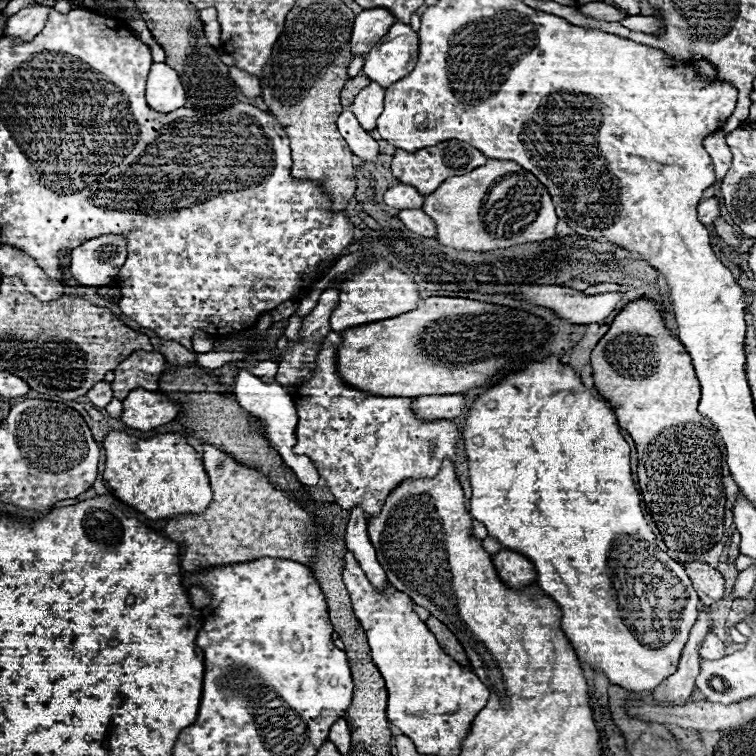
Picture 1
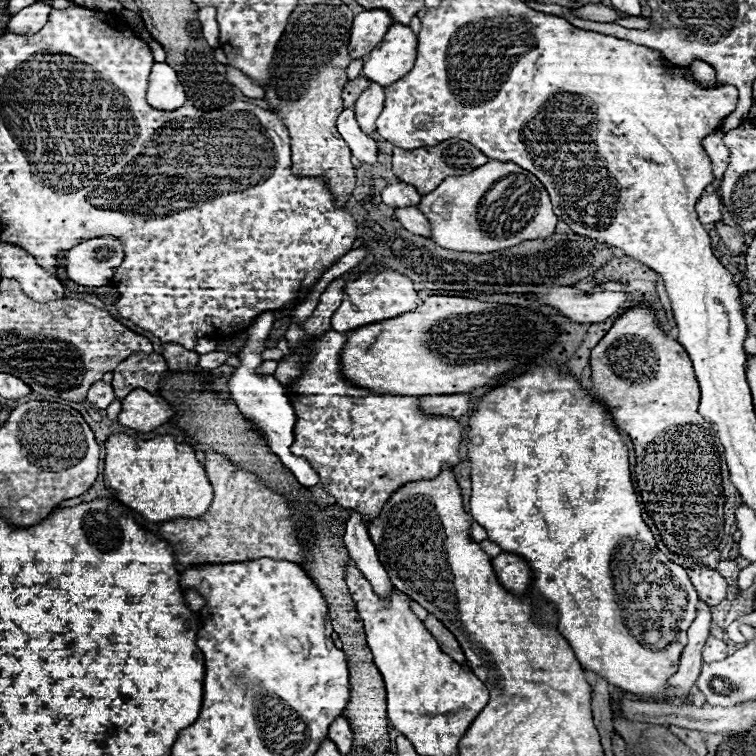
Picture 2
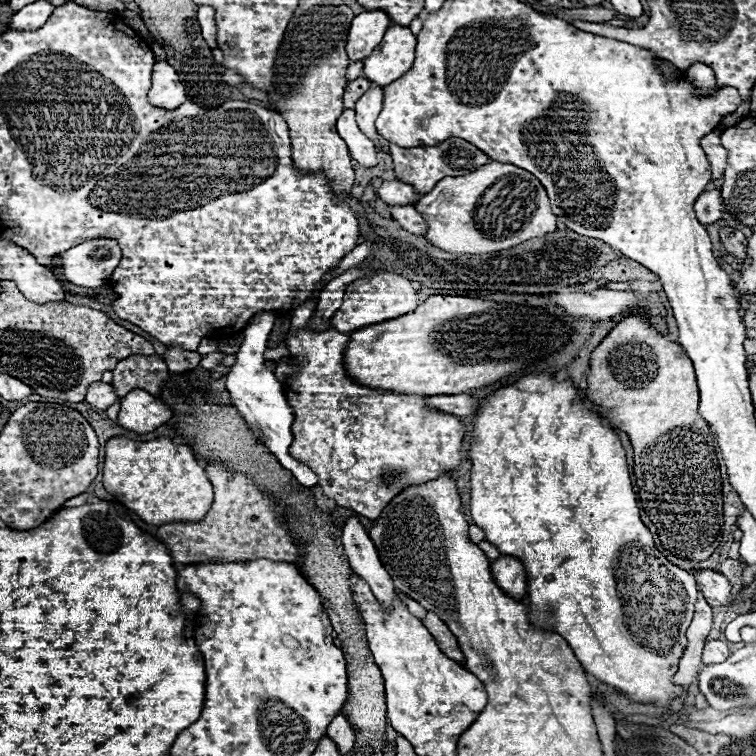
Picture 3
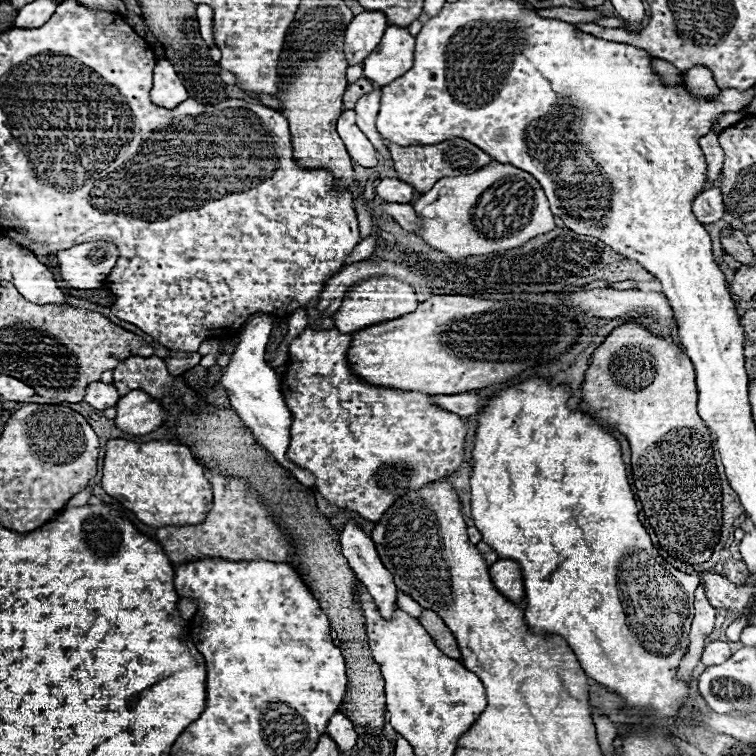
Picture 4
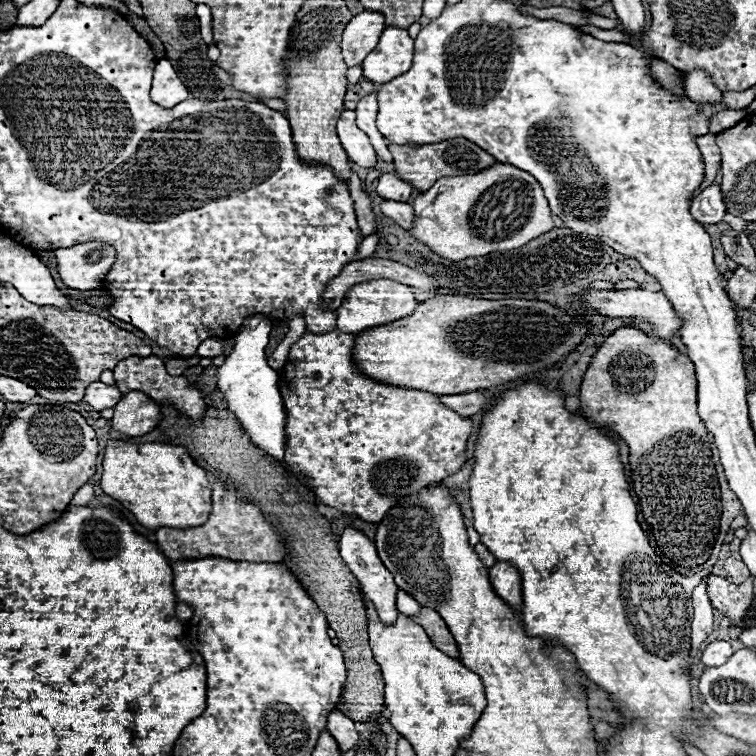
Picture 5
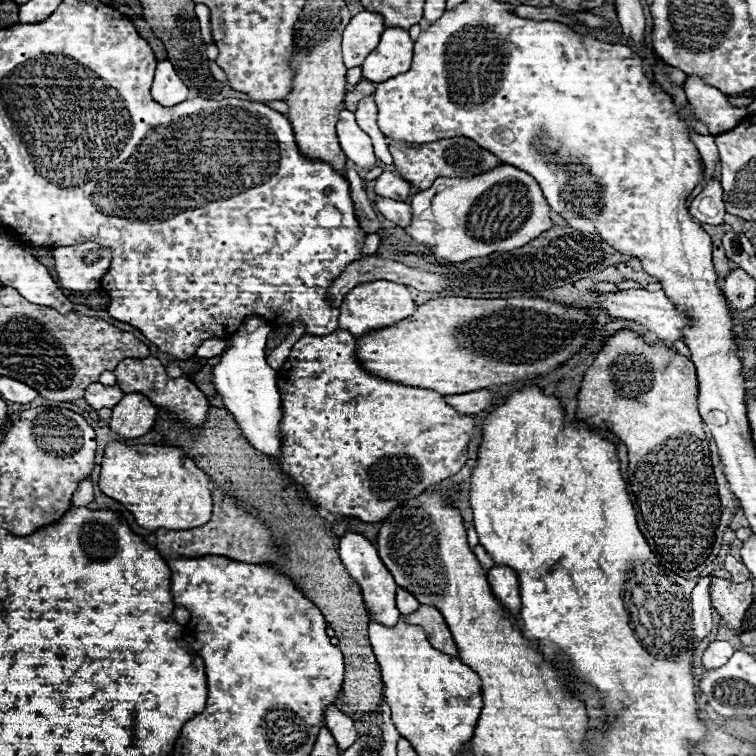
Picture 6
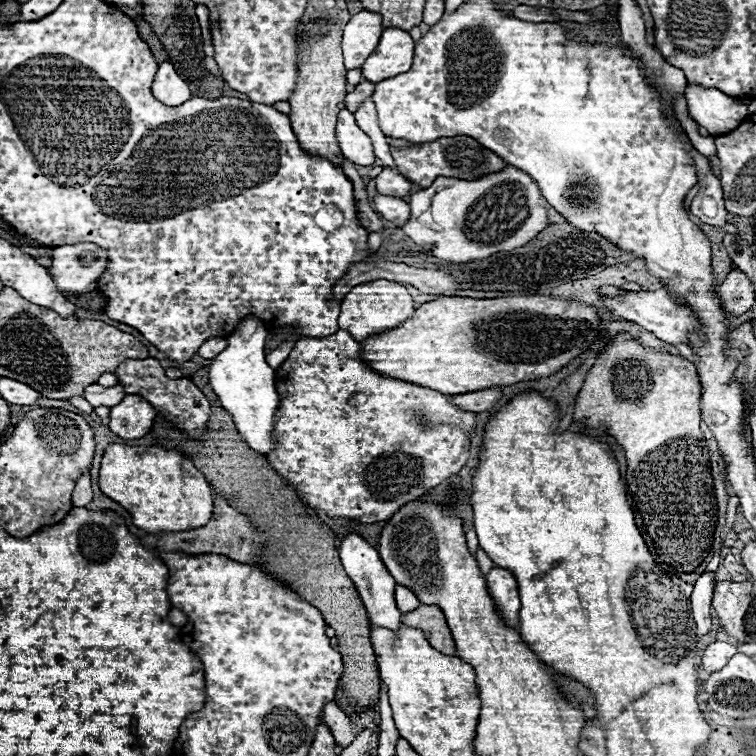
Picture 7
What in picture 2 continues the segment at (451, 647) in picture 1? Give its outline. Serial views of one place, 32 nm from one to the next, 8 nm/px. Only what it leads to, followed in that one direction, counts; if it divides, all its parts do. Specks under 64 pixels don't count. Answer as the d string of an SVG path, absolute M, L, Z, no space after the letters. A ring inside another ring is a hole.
M428 614L428 618L426 618L426 628L432 632L432 636L438 640L438 646L440 646L440 650L442 652L446 652L450 658L454 658L456 662L460 662L460 664L466 664L466 658L464 658L464 652L462 652L462 648L460 648L460 644L456 642L456 638L454 638L454 634L434 616L434 614Z

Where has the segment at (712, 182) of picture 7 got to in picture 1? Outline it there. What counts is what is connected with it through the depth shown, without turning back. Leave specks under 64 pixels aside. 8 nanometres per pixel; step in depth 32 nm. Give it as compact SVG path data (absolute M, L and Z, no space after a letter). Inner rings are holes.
M716 196L700 200L700 204L698 204L698 220L702 224L712 224L718 216L720 216L720 202L718 202Z

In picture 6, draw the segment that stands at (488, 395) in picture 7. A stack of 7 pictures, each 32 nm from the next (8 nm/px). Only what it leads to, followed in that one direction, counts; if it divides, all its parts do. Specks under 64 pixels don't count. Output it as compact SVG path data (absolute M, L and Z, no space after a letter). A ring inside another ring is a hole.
M478 390L478 392L466 392L466 394L452 394L446 396L446 402L454 406L462 414L478 414L482 410L488 410L492 406L492 400L498 394L492 390Z

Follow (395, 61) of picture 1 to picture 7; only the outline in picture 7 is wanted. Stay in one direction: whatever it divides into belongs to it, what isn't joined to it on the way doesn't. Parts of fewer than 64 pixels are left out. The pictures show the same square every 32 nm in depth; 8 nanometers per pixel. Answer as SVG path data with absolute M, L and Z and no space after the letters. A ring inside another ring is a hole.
M386 28L380 36L376 50L362 64L362 76L368 82L382 82L386 78L398 76L412 66L414 42L408 32L400 28Z

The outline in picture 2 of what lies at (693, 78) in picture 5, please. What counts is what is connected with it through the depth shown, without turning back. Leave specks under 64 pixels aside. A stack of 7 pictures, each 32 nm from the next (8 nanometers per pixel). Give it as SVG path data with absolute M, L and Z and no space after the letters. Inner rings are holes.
M700 60L692 62L690 64L690 72L692 72L692 78L698 84L706 86L706 88L712 88L716 84L716 74L714 74L714 70L706 62L700 62Z

